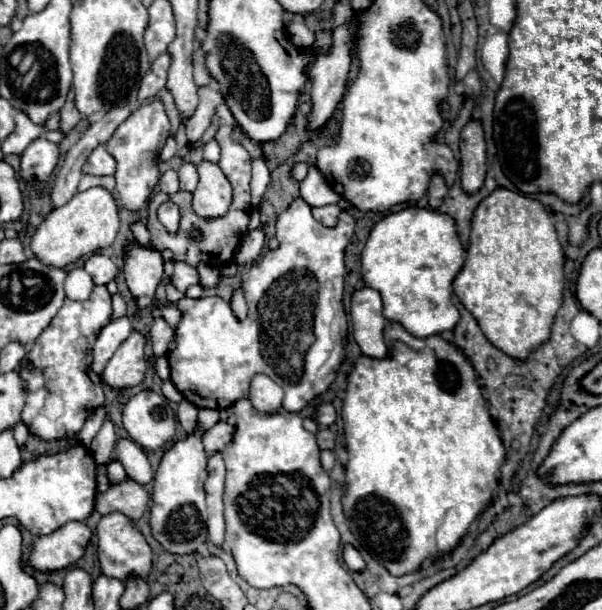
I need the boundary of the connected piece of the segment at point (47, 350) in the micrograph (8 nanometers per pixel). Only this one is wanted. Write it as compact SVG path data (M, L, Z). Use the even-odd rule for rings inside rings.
M93 287L85 301L65 299L63 307L51 319L51 325L29 347L21 367L21 377L29 383L21 421L33 435L41 439L55 439L79 433L85 419L103 405L103 383L91 371L91 349L109 317L111 295L107 287Z

